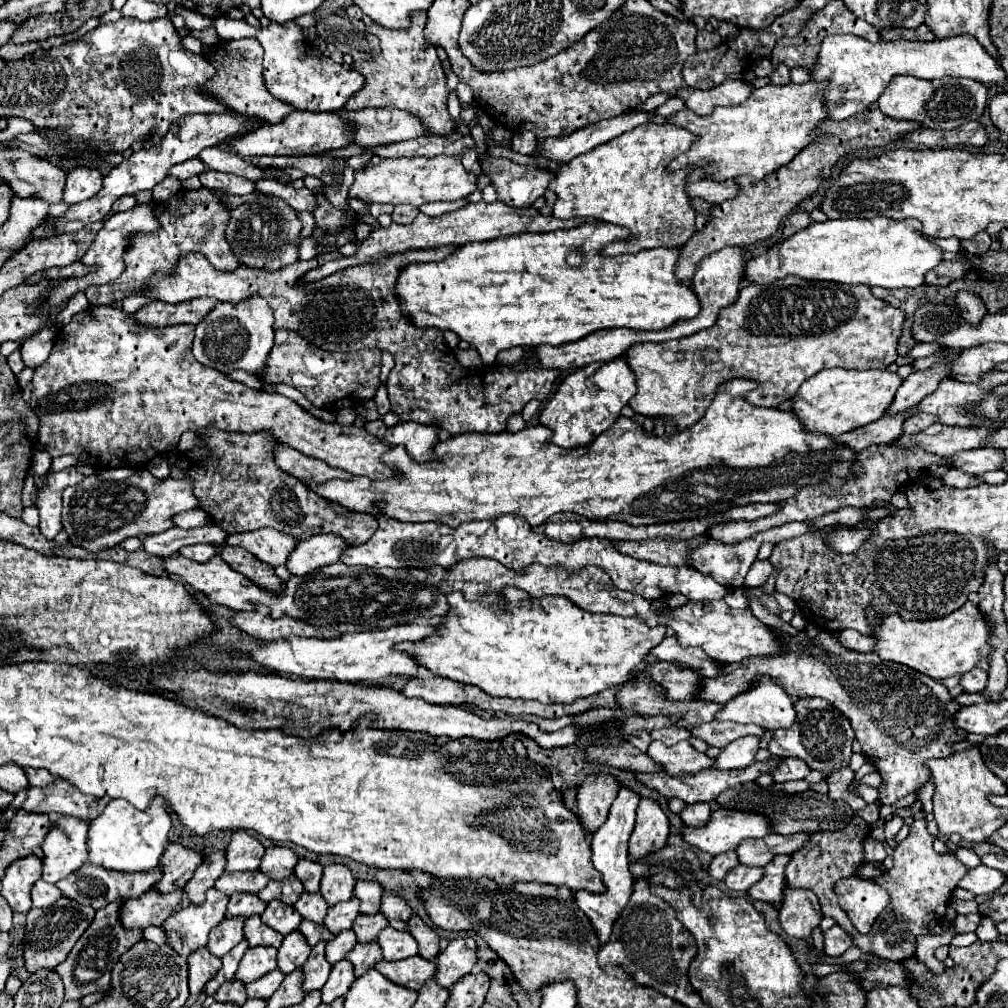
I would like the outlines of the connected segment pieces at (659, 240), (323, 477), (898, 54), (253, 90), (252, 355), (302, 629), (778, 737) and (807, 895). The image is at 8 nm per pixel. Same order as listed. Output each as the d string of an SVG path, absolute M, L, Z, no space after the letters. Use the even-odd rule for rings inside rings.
M641 124L569 164L561 164L549 186L557 196L551 216L595 218L625 226L631 238L607 244L601 250L603 256L636 254L659 246L681 248L695 232L693 208L685 194L685 178L691 166L677 172L665 172L665 168L681 152L689 150L693 140L687 130L679 130L677 126Z
M281 444L275 446L275 464L283 470L283 472L289 472L291 476L299 478L301 482L305 480L313 480L313 482L327 482L331 478L353 478L351 474L339 470L339 468L331 468L327 466L325 462L321 460L315 460L315 458L309 458L301 452L297 452L295 448L287 446L287 444Z
M851 34L827 36L821 42L821 50L817 54L815 64L807 68L807 72L811 80L827 82L827 88L823 92L823 104L827 108L827 120L835 122L851 118L853 114L863 112L869 104L877 102L891 78L897 74L909 74L923 80L935 80L943 76L965 76L987 84L1003 84L1007 80L1007 74L997 64L997 60L993 60L983 50L983 46L979 46L979 42L975 42L975 38L971 36L947 38L943 42L879 40L875 44L863 38L855 38Z
M255 38L219 42L217 46L211 48L211 52L207 50L203 56L215 68L215 76L209 78L205 82L205 86L201 86L201 92L207 94L209 98L215 98L225 108L239 112L239 114L263 114L263 118L267 118L267 122L271 122L271 124L281 122L287 116L287 112L293 110L293 106L279 102L265 90L263 66L261 66L263 48Z
M258 294L243 302L219 302L195 330L193 356L223 374L233 370L245 370L249 374L261 374L267 364L267 356L273 348L273 310Z
M255 604L255 610L251 612L235 612L229 622L257 640L279 640L291 634L315 636L313 628L301 620L295 620L291 616L281 616L277 620L271 618L271 610L263 604Z
M815 698L799 708L797 728L793 732L791 732L791 728L773 732L773 738L767 746L767 750L773 756L791 756L791 750L793 750L793 754L797 758L805 760L811 770L817 770L823 774L823 778L829 778L835 770L839 770L841 766L847 766L847 762L853 754L851 752L853 740L855 740L855 734L851 730L851 724L847 722L847 718L839 710L835 710L835 706L831 706L827 700Z
M783 888L783 900L779 906L779 924L785 934L795 938L811 938L811 930L819 926L823 914L819 910L819 900L809 890Z

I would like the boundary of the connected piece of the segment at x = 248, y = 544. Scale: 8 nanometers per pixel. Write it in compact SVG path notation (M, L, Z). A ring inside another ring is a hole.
M259 528L255 532L241 532L231 534L225 538L227 546L241 546L247 552L251 552L257 560L277 568L283 566L291 554L291 550L297 546L295 538L287 538L287 534L279 534L271 528Z

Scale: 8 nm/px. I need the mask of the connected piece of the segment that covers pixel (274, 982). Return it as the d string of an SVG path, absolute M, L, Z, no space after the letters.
M273 970L271 974L259 978L259 982L251 982L247 984L247 994L249 998L261 998L261 1000L269 1000L273 996L273 992L279 988L279 984L283 982L283 974L279 974L279 970Z

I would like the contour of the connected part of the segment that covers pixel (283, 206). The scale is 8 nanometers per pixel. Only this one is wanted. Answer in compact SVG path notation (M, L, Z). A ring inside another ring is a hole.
M261 194L261 202L241 204L231 210L225 236L239 264L259 270L279 270L299 260L299 234L303 230L297 210L275 194Z

